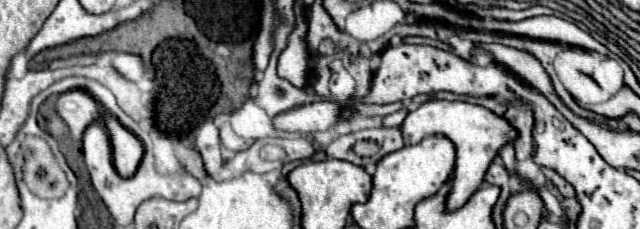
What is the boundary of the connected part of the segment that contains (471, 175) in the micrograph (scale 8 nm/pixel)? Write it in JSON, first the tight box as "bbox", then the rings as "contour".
{"bbox":[401,100,517,210],"contour":[[[429,100],[421,104],[415,112],[407,114],[401,132],[405,144],[417,144],[427,134],[445,136],[455,144],[457,158],[455,158],[453,178],[451,178],[451,190],[447,194],[447,204],[445,204],[447,210],[457,210],[471,198],[471,194],[481,186],[485,170],[497,156],[499,148],[507,144],[513,136],[517,136],[517,130],[513,130],[509,122],[505,122],[503,118],[497,118],[493,112],[485,110],[483,106],[461,102],[461,100],[455,102]]]}

